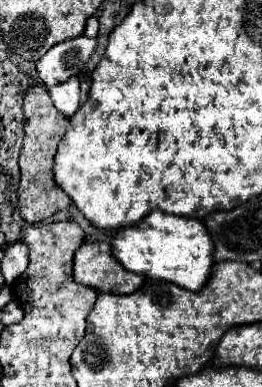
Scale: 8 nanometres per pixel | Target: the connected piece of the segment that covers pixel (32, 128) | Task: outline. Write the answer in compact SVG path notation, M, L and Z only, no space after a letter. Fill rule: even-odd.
M29 86L23 92L23 116L25 116L25 138L23 148L19 156L21 166L21 184L17 190L17 206L21 212L21 218L29 224L37 224L49 216L53 216L59 210L65 210L71 206L71 198L57 188L53 182L53 158L57 154L57 146L67 130L69 118L61 114L53 102L51 96L43 86Z

